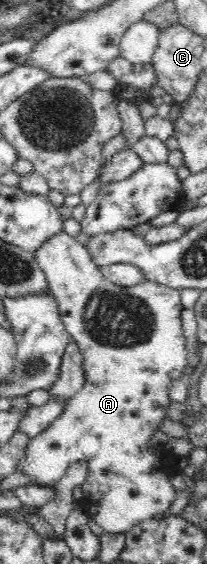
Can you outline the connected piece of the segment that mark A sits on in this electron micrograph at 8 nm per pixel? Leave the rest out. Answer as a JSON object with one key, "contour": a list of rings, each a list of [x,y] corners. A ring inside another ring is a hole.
{"contour":[[[64,230],[59,234],[54,234],[49,237],[45,242],[41,243],[41,246],[36,250],[34,256],[39,263],[39,266],[44,270],[46,279],[48,282],[49,292],[51,292],[57,299],[59,313],[61,313],[61,320],[67,329],[67,332],[71,335],[72,341],[74,341],[81,350],[84,359],[84,370],[85,370],[85,383],[83,389],[71,398],[66,404],[65,411],[61,414],[60,418],[57,418],[49,428],[43,430],[43,432],[34,436],[28,444],[25,454],[22,459],[18,462],[16,470],[26,474],[29,479],[33,479],[37,485],[43,485],[43,487],[56,487],[59,480],[64,476],[69,465],[80,460],[86,460],[89,472],[87,480],[85,480],[83,488],[83,494],[85,498],[89,498],[91,504],[89,508],[85,506],[85,512],[92,518],[104,532],[110,533],[126,533],[131,530],[137,523],[143,522],[148,518],[153,518],[156,514],[164,513],[173,500],[177,496],[177,491],[171,485],[169,470],[163,472],[160,470],[163,460],[161,455],[157,456],[152,452],[152,447],[147,444],[150,438],[157,431],[161,430],[161,424],[165,420],[169,420],[167,417],[167,410],[169,408],[169,388],[175,380],[181,379],[184,374],[183,371],[189,365],[187,361],[187,340],[184,335],[184,328],[182,327],[181,314],[183,312],[183,304],[181,303],[181,295],[178,289],[173,287],[162,285],[150,280],[145,279],[139,284],[130,287],[122,287],[108,280],[105,280],[103,273],[100,271],[100,267],[97,266],[89,254],[87,247],[82,243],[79,243],[75,237],[69,236]]]}

